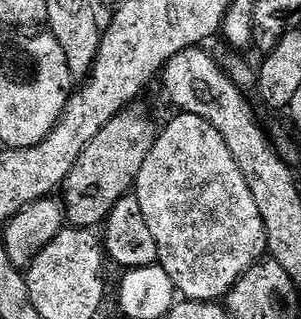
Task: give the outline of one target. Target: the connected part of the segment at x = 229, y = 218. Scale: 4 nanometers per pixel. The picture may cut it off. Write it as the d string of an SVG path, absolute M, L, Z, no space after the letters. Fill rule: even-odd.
M177 113L174 116L166 127L160 128L151 153L147 153L147 161L143 161L143 169L139 169L135 194L143 209L143 217L147 221L147 226L150 227L155 237L155 245L159 245L159 265L165 270L167 277L171 277L174 288L180 294L182 291L185 294L182 296L189 301L221 301L235 285L235 281L239 281L239 277L243 277L243 273L247 273L247 269L251 269L251 265L255 265L266 254L267 233L263 229L263 217L259 217L259 208L251 198L251 189L247 189L247 181L243 181L243 172L239 169L235 157L231 157L231 149L227 149L227 141L219 137L219 129L203 121L203 117L184 113Z

